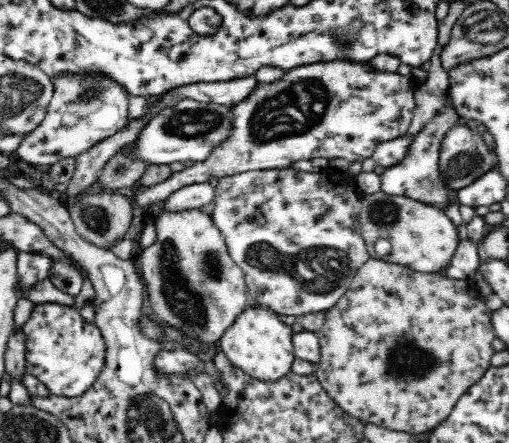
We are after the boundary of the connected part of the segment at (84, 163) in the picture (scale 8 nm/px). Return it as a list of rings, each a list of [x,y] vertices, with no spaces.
[[[142,117],[129,119],[115,133],[100,140],[87,151],[81,152],[76,159],[75,173],[69,182],[65,194],[78,196],[94,187],[96,176],[105,164],[120,151],[122,146],[130,144],[139,137],[139,132],[145,126]]]

